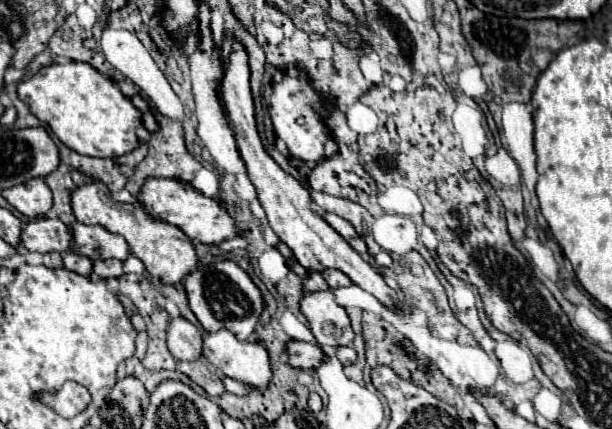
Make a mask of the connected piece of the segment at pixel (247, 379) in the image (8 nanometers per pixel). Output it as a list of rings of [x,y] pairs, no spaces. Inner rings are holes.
[[[219,330],[219,332],[211,332],[203,336],[203,356],[217,368],[221,370],[225,376],[239,380],[243,384],[249,384],[253,388],[267,388],[271,384],[271,376],[273,376],[273,362],[269,358],[269,352],[263,344],[253,342],[253,340],[237,340],[233,332],[227,330]]]

